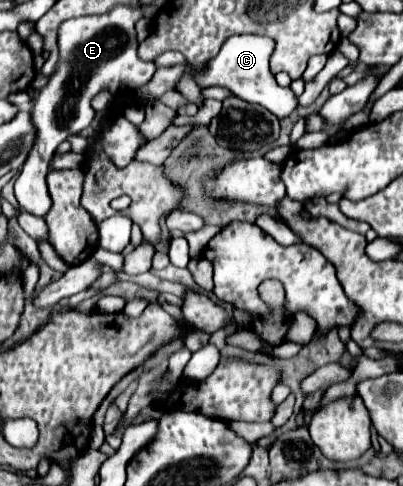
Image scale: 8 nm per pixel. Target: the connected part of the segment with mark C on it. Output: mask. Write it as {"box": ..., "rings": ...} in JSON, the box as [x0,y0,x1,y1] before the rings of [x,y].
{"box":[192,34,298,120],"rings":[[[240,34],[240,36],[230,36],[224,44],[216,60],[212,60],[206,68],[206,72],[198,74],[192,70],[194,80],[198,86],[224,86],[230,92],[234,92],[238,98],[250,102],[250,104],[260,104],[266,110],[270,110],[274,116],[280,120],[290,116],[294,108],[298,106],[298,98],[290,88],[282,88],[276,84],[274,74],[268,68],[270,56],[274,52],[274,40],[270,36],[258,36],[258,34]]]}

